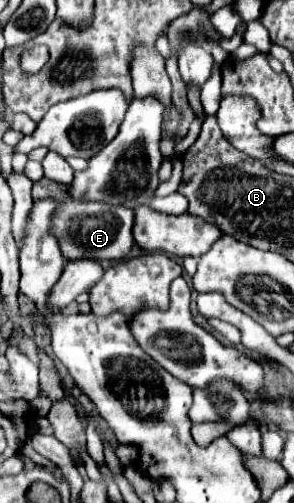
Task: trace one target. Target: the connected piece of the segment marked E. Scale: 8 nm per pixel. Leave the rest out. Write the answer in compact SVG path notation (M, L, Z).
M48 151L48 155L42 161L44 167L44 179L36 181L32 187L32 199L56 199L60 207L54 211L54 217L50 221L50 235L56 237L64 261L78 261L78 259L92 259L92 261L122 261L130 253L134 239L132 239L132 221L134 211L122 205L108 205L98 201L74 201L70 195L70 185L74 169L68 165L66 157L62 157L56 151Z

